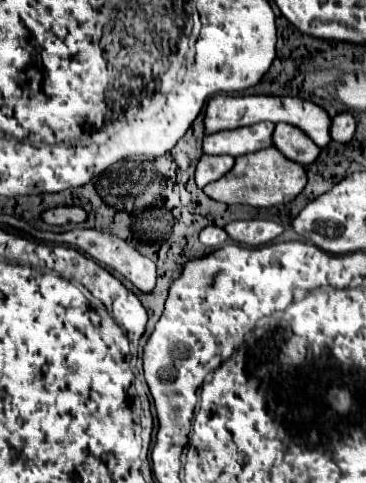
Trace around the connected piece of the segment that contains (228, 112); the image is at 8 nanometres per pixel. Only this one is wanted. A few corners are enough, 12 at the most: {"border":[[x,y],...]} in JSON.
{"border":[[227,96],[207,102],[205,134],[289,122],[317,146],[331,116],[297,96]]}

